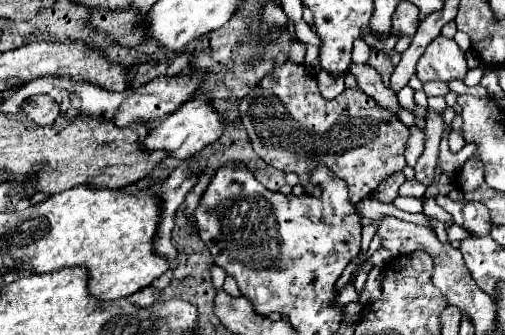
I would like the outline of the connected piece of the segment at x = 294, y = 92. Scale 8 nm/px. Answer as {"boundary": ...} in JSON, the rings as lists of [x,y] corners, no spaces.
{"boundary":[[[290,61],[280,65],[276,73],[266,75],[262,83],[242,99],[238,109],[256,155],[274,169],[296,173],[308,195],[320,195],[320,187],[310,183],[306,169],[310,161],[320,161],[342,177],[354,205],[372,195],[384,179],[402,171],[406,165],[404,149],[408,127],[402,125],[392,111],[380,107],[358,87],[344,89],[330,101],[324,99],[318,91],[316,77],[312,77],[304,65]]]}

